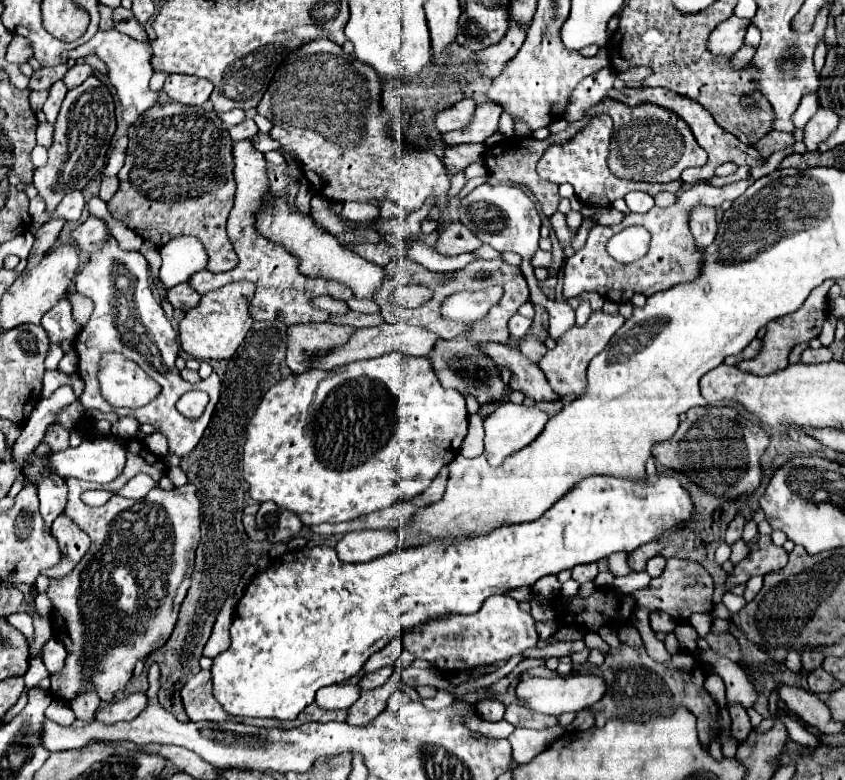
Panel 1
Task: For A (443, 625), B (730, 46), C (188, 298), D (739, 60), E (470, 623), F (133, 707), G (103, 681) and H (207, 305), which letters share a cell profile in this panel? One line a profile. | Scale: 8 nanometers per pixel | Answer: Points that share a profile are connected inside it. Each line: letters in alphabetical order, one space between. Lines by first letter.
A E
B
C
D
F
G
H

